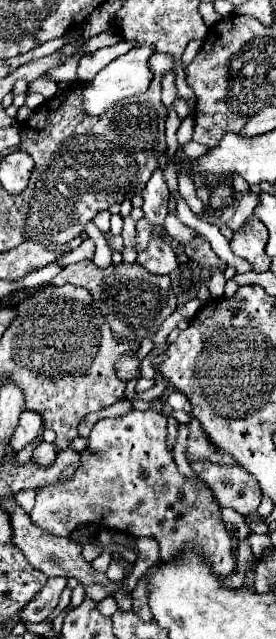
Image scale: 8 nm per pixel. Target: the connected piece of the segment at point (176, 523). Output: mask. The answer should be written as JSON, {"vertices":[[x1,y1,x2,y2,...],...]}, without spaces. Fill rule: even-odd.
{"vertices":[[130,410,120,418,104,418,90,432,88,446,82,450,80,468,64,480,46,484,36,490,36,504,30,512,32,522,52,536,70,536,72,530,84,524,96,524,110,530,126,532,128,536,152,536,160,544,160,558,172,560,180,548,194,548,204,554,204,560,212,564,214,572,232,576,234,570,234,546,224,528,220,504,216,504,208,486,198,476,186,478,174,464,172,452,166,448,166,416,162,412,138,412]]}

